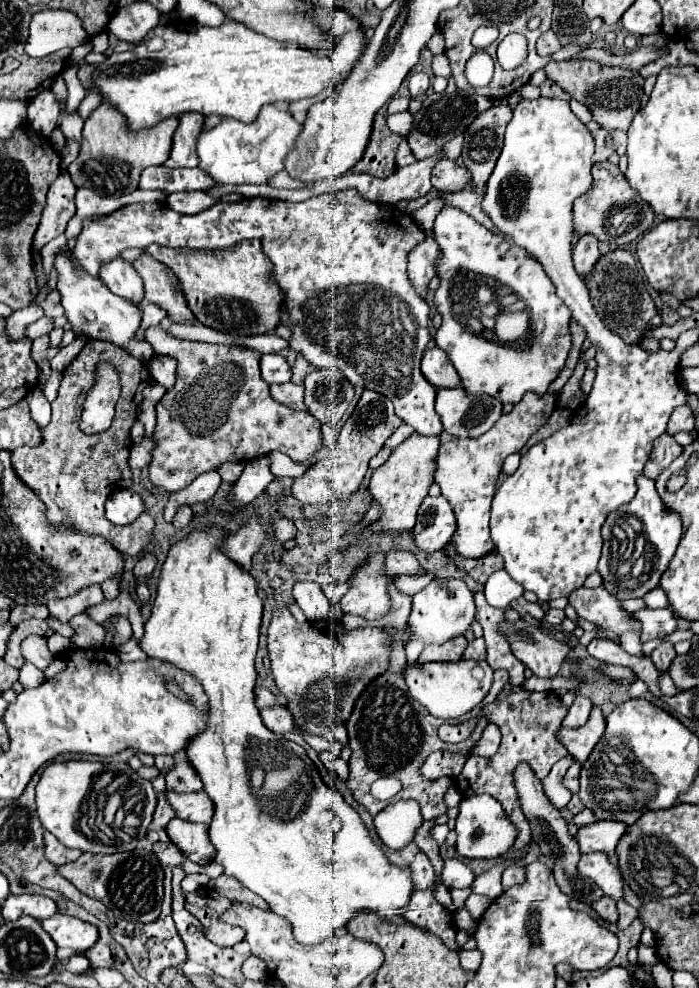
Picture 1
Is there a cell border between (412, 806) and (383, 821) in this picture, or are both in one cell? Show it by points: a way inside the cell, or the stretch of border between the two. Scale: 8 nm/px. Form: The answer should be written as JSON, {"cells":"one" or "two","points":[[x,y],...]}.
{"cells":"one","points":[[397,819]]}

